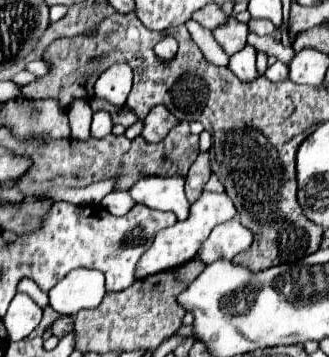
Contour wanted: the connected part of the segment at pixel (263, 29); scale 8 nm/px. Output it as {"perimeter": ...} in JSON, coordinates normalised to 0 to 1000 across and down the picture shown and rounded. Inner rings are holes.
{"perimeter":[[[763,50],[751,62],[751,73],[757,73],[757,90],[769,90],[781,101],[812,101],[812,95],[836,90],[836,73],[818,56],[775,56],[775,50]]]}

